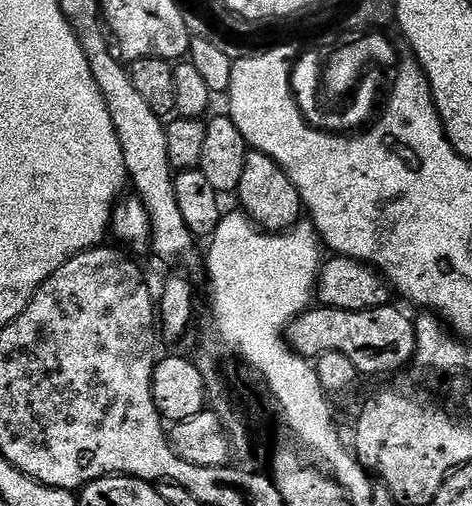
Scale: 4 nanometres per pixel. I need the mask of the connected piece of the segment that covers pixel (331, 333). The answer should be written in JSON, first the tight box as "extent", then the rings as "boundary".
{"extent":[285,304,415,376],"boundary":[[[395,304],[361,312],[328,306],[309,308],[292,320],[285,337],[291,348],[308,360],[314,360],[325,352],[341,352],[341,356],[349,356],[349,360],[353,360],[353,368],[357,368],[363,376],[391,374],[402,366],[410,367],[415,356],[415,323],[412,315],[402,314]]]}

